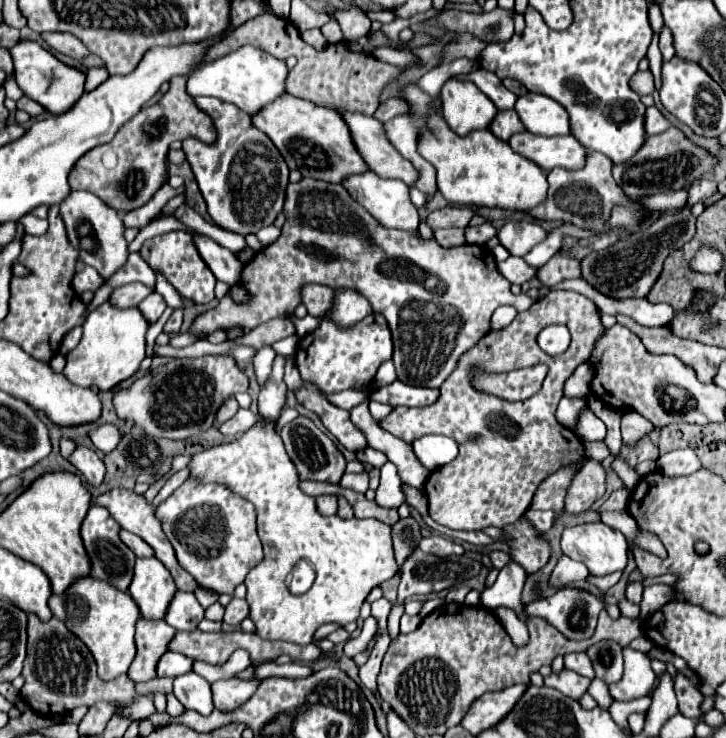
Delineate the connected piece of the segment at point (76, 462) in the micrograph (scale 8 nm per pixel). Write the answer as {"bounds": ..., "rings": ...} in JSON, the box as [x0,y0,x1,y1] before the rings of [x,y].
{"bounds":[69,446,105,486],"rings":[[[79,446],[73,456],[69,458],[69,462],[87,478],[87,482],[91,486],[101,486],[105,480],[105,464],[103,460],[97,456],[97,452]]]}

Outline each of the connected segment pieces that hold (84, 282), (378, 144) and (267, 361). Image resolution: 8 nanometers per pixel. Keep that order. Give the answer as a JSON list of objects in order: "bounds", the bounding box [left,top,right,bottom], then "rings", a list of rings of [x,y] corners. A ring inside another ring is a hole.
[{"bounds":[73,266,103,294],"rings":[[[83,266],[83,268],[73,276],[73,288],[75,288],[75,292],[79,292],[79,294],[83,294],[83,292],[87,292],[87,290],[95,292],[101,284],[103,284],[103,278],[101,278],[101,276],[95,272],[95,268],[91,268],[91,266]]]},{"bounds":[343,112,419,186],"rings":[[[345,112],[343,118],[351,130],[357,152],[363,156],[373,172],[383,178],[397,178],[409,186],[415,186],[415,180],[419,180],[419,172],[415,172],[415,166],[399,156],[399,152],[395,152],[395,146],[387,142],[383,122],[371,116],[349,112]]]},{"bounds":[253,346,275,384],"rings":[[[263,346],[263,348],[257,350],[257,354],[253,358],[253,364],[255,364],[255,374],[257,374],[259,384],[263,384],[265,378],[269,378],[273,358],[275,358],[275,350],[271,346]]]}]

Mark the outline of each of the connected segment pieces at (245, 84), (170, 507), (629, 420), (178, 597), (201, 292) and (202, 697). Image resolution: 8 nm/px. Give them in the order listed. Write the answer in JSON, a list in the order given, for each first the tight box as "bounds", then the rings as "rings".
[{"bounds":[187,46,287,114],"rings":[[[243,46],[223,58],[217,58],[205,68],[201,66],[189,80],[187,80],[187,92],[191,96],[215,96],[223,102],[231,102],[245,110],[247,114],[259,112],[267,104],[271,104],[275,98],[285,94],[285,80],[287,80],[287,64],[279,58],[273,58],[271,54],[253,48]]]},{"bounds":[157,480,263,594],"rings":[[[185,480],[159,508],[157,518],[171,540],[179,564],[201,588],[217,594],[233,594],[247,572],[263,558],[255,528],[255,508],[223,484],[195,484]]]},{"bounds":[621,412,653,446],"rings":[[[625,412],[621,418],[621,436],[625,446],[635,446],[643,436],[653,430],[653,424],[637,412]]]},{"bounds":[165,592,205,630],"rings":[[[177,592],[167,610],[165,622],[175,630],[195,630],[203,620],[205,610],[191,592]]]},{"bounds":[141,230,217,304],"rings":[[[171,230],[171,232],[165,232],[161,236],[155,236],[143,244],[141,256],[147,260],[147,264],[153,270],[161,270],[167,276],[167,280],[175,286],[175,290],[181,292],[183,296],[187,296],[199,304],[213,300],[213,288],[215,288],[217,280],[215,280],[213,272],[207,268],[207,264],[201,260],[199,252],[195,250],[193,238],[189,232]]]},{"bounds":[173,672,213,714],"rings":[[[195,672],[177,676],[175,684],[173,684],[173,694],[177,696],[177,700],[187,710],[197,710],[201,714],[211,714],[213,712],[209,682]]]}]

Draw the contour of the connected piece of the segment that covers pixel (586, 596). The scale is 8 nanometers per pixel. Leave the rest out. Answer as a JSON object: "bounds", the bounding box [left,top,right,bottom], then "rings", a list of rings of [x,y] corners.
{"bounds":[525,586,603,640],"rings":[[[563,586],[547,600],[525,604],[525,612],[549,620],[567,638],[583,640],[595,632],[597,616],[603,604],[587,590],[575,586]]]}

